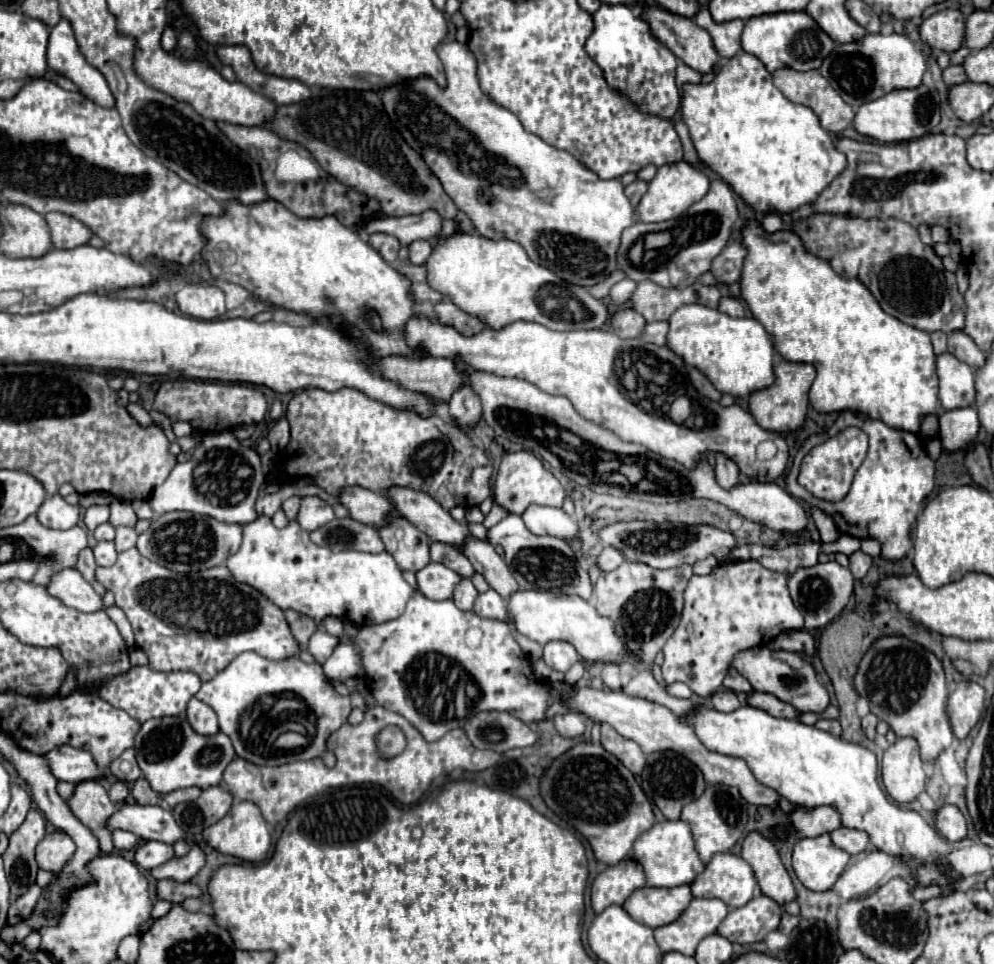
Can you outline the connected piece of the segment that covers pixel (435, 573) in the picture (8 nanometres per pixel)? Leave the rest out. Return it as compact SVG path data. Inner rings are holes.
M427 564L417 574L417 590L429 600L447 600L453 594L453 588L459 584L459 574L449 570L443 564Z

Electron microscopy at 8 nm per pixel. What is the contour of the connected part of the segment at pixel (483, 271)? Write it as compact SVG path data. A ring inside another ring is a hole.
M455 232L451 236L439 236L437 246L429 260L425 262L427 282L431 288L439 290L453 304L469 314L479 314L487 326L499 330L517 320L529 320L547 326L549 330L577 330L577 328L601 328L609 320L609 310L601 300L587 298L585 312L587 318L581 322L555 320L551 314L543 312L537 300L539 288L545 284L559 284L561 278L551 274L551 270L531 262L517 242L511 240L491 240L477 232ZM469 254L473 254L469 258Z

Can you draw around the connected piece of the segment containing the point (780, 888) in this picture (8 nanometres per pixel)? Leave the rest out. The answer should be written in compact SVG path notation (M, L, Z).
M749 832L743 840L741 858L749 862L751 868L755 870L755 878L765 896L779 902L779 906L795 900L793 882L773 842L763 838L759 832Z

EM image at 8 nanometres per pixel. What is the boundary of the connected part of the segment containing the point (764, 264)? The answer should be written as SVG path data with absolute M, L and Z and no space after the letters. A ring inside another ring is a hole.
M747 220L741 228L741 244L747 248L747 256L743 260L743 270L741 270L741 298L747 302L751 314L755 320L759 320L763 324L763 328L767 330L767 334L773 338L773 346L775 350L791 362L807 362L813 364L817 370L817 376L809 388L809 404L817 410L817 412L841 412L841 410L857 410L857 412L865 412L869 418L873 420L881 420L891 428L897 430L905 430L905 432L919 432L919 422L923 420L923 416L933 414L939 406L939 398L937 398L937 374L935 374L935 354L933 354L933 346L929 340L929 334L923 330L915 330L913 326L907 326L903 322L899 322L897 318L889 316L887 312L883 312L883 308L879 306L879 302L873 298L873 294L869 292L869 288L855 280L855 278L843 278L839 276L831 264L811 252L805 250L803 240L793 232L793 230L779 230L779 232L765 232L761 228L761 224L757 220Z

